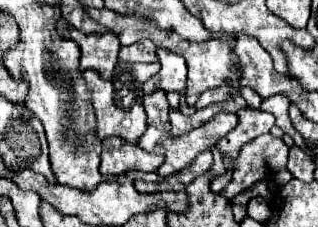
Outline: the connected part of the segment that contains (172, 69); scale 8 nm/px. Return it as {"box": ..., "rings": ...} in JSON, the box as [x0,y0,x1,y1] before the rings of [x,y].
{"box":[143,48,187,93],"rings":[[[162,48],[157,49],[157,56],[161,65],[160,71],[143,85],[143,93],[153,93],[157,89],[183,93],[187,82],[185,59],[174,52]]]}

